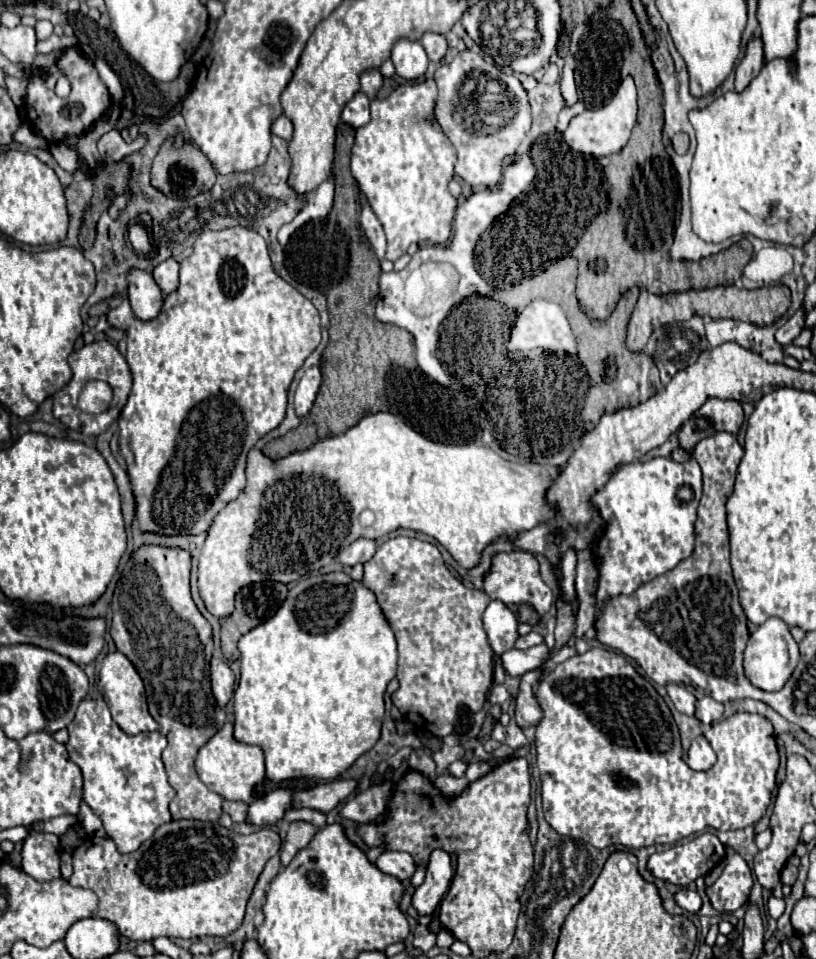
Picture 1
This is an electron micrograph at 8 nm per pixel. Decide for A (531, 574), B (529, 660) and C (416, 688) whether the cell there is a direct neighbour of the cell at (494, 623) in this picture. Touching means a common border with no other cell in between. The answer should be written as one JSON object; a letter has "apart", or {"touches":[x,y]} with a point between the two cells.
{"A":{"touches":[500,601]},"B":{"touches":[507,650]},"C":{"touches":[485,630]}}

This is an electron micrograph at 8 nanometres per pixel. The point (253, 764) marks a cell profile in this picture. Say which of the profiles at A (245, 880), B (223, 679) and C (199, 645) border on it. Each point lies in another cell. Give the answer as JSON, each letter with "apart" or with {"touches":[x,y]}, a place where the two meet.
{"A":"apart","B":"apart","C":{"touches":[195,766]}}

